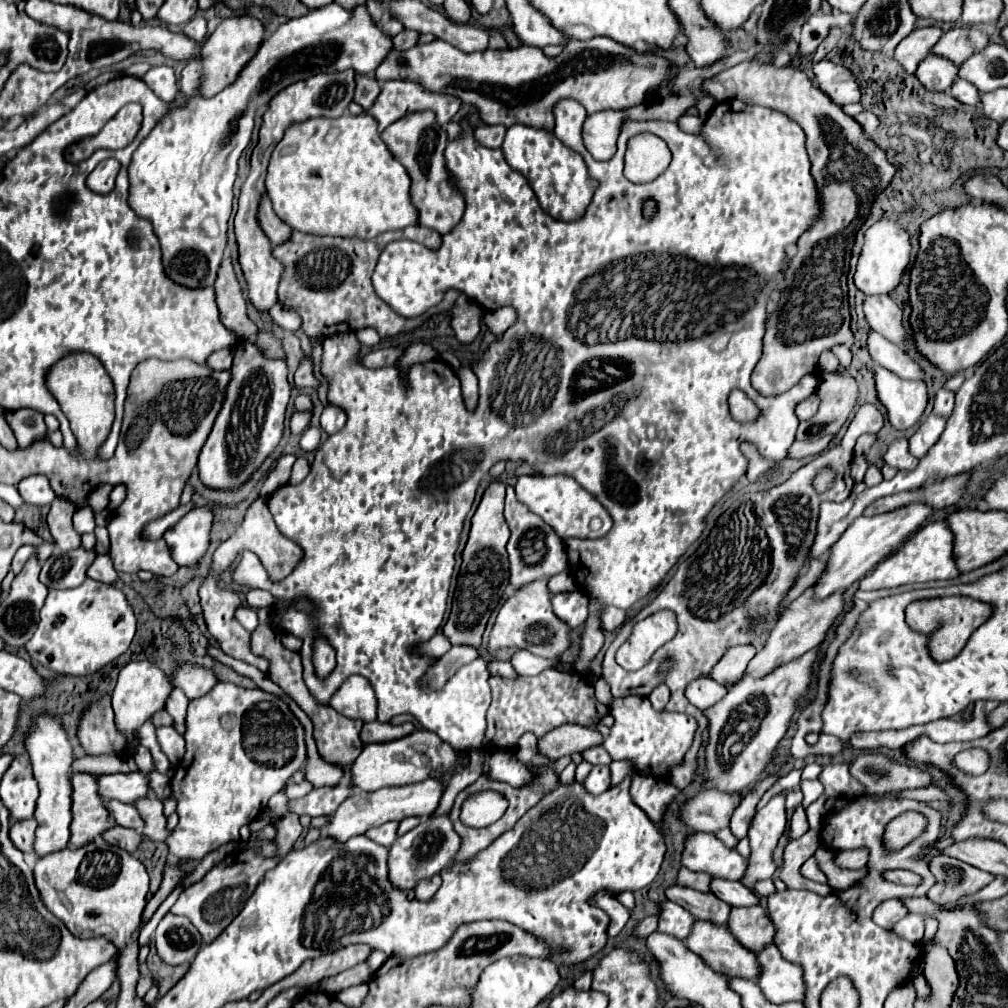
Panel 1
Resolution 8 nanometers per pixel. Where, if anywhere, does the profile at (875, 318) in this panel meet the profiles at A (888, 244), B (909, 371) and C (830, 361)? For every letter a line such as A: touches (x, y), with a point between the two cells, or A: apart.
A: touches (877, 293)
B: touches (886, 337)
C: apart

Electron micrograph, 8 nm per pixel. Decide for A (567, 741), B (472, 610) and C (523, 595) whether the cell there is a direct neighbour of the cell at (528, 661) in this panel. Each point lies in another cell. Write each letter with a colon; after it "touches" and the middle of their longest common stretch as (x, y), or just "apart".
A: apart
B: apart
C: touches (534, 653)

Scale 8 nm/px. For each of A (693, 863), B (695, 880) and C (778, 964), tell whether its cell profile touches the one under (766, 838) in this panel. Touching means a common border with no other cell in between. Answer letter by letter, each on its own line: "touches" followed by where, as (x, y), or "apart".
A: touches (744, 870)
B: apart
C: apart

